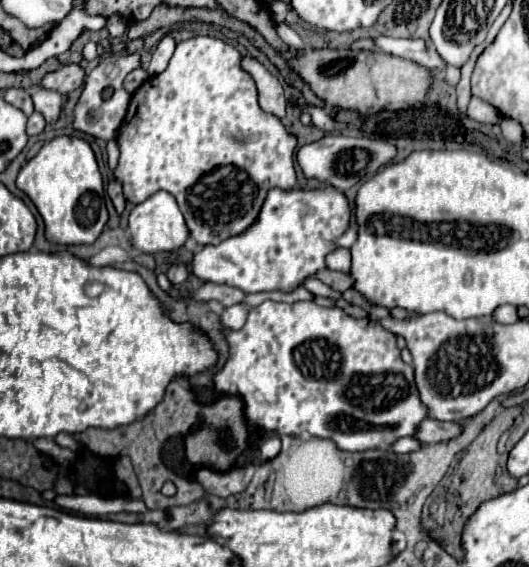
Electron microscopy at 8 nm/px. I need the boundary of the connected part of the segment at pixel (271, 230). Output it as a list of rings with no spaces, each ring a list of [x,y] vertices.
[[[335,187],[325,189],[271,189],[261,205],[253,225],[243,233],[221,241],[219,245],[205,245],[195,253],[189,271],[203,281],[237,287],[245,293],[283,291],[291,293],[303,285],[305,279],[323,271],[325,257],[337,249],[337,239],[351,223],[349,199]]]

